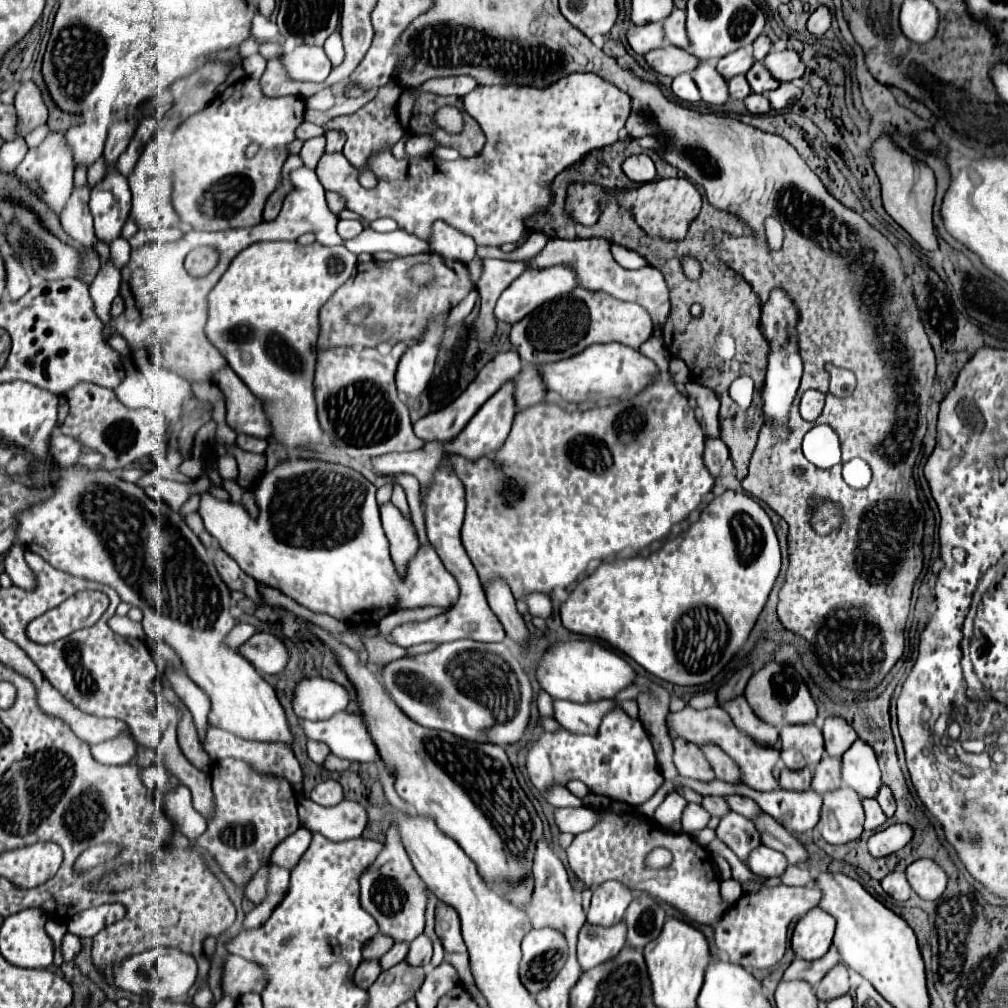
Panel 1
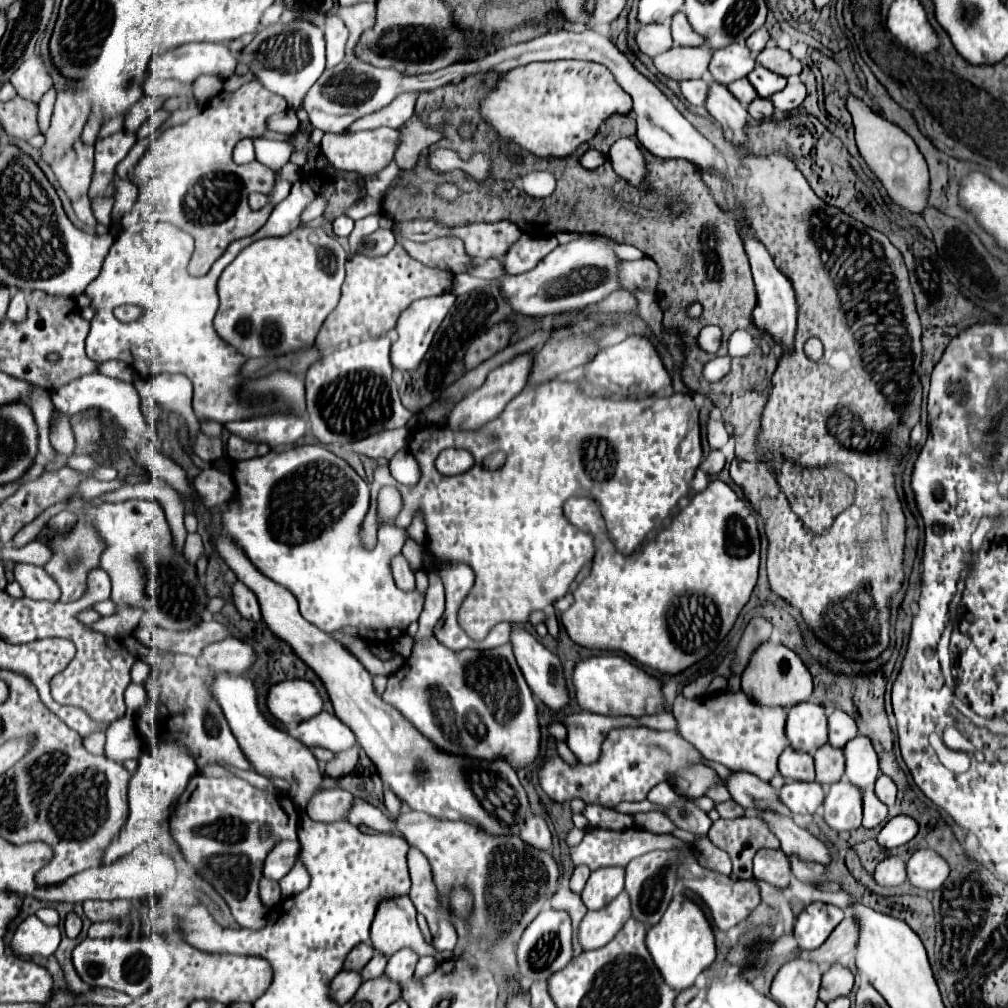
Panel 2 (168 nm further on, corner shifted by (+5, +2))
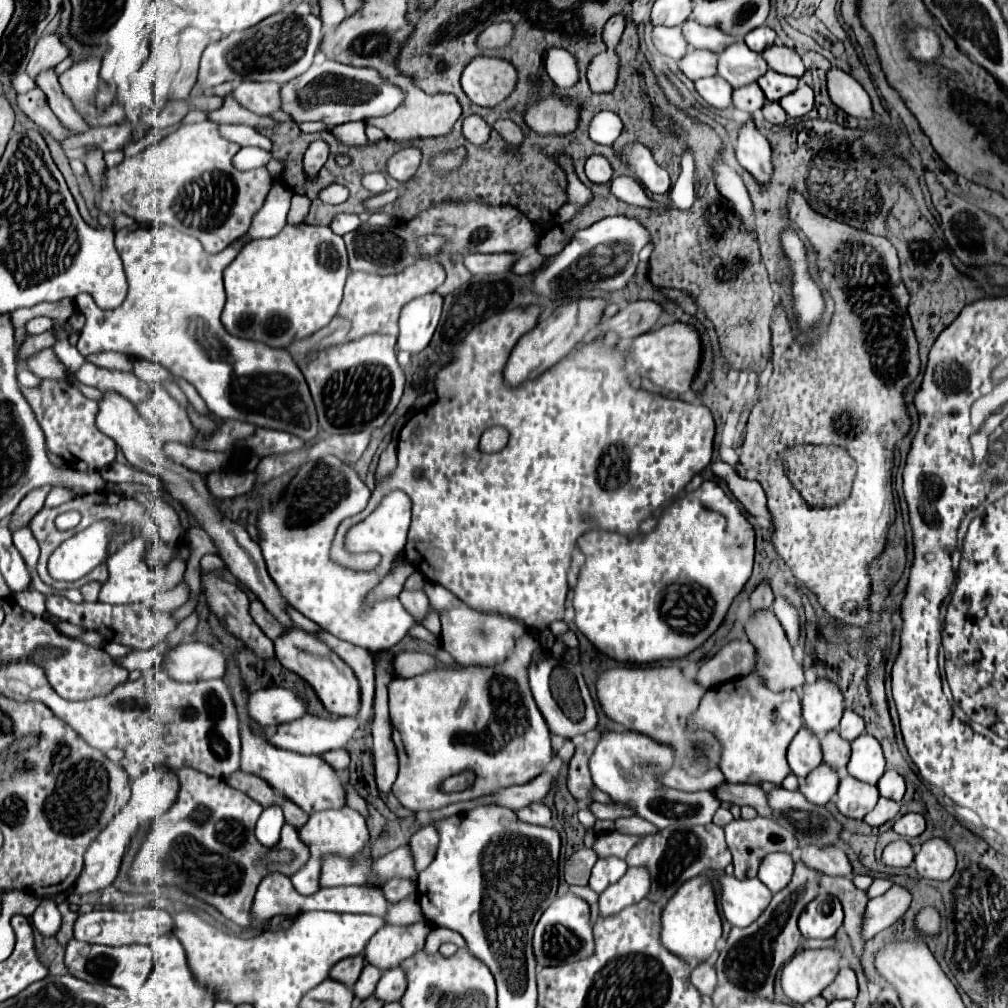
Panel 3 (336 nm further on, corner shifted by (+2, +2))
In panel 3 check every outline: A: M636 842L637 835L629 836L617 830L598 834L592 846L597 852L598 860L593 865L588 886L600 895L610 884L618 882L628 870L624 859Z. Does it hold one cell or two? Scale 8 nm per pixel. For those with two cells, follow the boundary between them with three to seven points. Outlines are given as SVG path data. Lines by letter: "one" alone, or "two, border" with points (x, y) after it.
A: two, border (598, 858), (606, 855), (616, 855), (623, 859)

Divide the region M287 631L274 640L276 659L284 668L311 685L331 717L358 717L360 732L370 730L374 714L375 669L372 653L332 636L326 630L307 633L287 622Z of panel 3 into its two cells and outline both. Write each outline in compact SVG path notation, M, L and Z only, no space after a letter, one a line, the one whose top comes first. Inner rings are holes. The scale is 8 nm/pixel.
M287 622L287 631L283 636L274 640L276 659L284 668L300 676L311 685L317 699L330 713L331 717L355 716L358 717L360 707L359 682L354 675L353 669L345 665L345 661L338 658L333 650L307 633L302 628Z
M326 630L312 632L312 636L324 642L333 650L338 658L345 661L348 668L353 669L359 682L360 707L358 722L360 732L370 730L371 716L374 714L373 702L375 697L375 669L372 653L332 636Z

